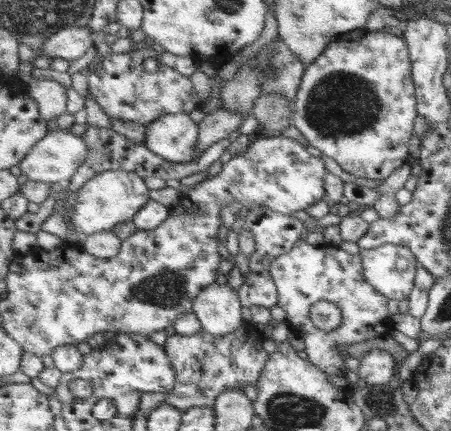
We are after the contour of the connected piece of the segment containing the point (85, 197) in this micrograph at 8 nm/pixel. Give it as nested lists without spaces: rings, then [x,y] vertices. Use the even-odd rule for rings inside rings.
[[[104,171],[89,180],[77,195],[73,208],[73,224],[84,236],[98,232],[113,231],[118,224],[135,218],[151,201],[151,190],[146,180],[136,172]]]

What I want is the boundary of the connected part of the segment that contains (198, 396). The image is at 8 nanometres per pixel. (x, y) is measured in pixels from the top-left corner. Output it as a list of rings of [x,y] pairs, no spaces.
[[[243,324],[230,335],[214,336],[201,330],[198,334],[184,336],[178,332],[169,336],[165,349],[174,363],[177,385],[167,394],[146,394],[141,410],[147,415],[163,404],[171,404],[181,411],[196,407],[214,408],[215,400],[222,392],[256,385],[260,380],[269,354],[262,350],[262,338]]]

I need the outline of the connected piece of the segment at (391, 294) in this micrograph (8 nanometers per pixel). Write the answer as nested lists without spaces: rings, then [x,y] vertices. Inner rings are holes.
[[[381,244],[376,248],[360,249],[363,275],[379,294],[386,299],[401,301],[408,299],[415,283],[418,262],[412,251],[403,244]]]

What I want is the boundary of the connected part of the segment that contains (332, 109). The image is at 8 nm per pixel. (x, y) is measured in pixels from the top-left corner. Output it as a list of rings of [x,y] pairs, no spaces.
[[[355,29],[336,35],[326,50],[304,69],[291,122],[322,155],[332,158],[342,171],[358,178],[382,181],[407,162],[409,140],[417,117],[415,87],[408,48],[400,36],[385,31]]]

